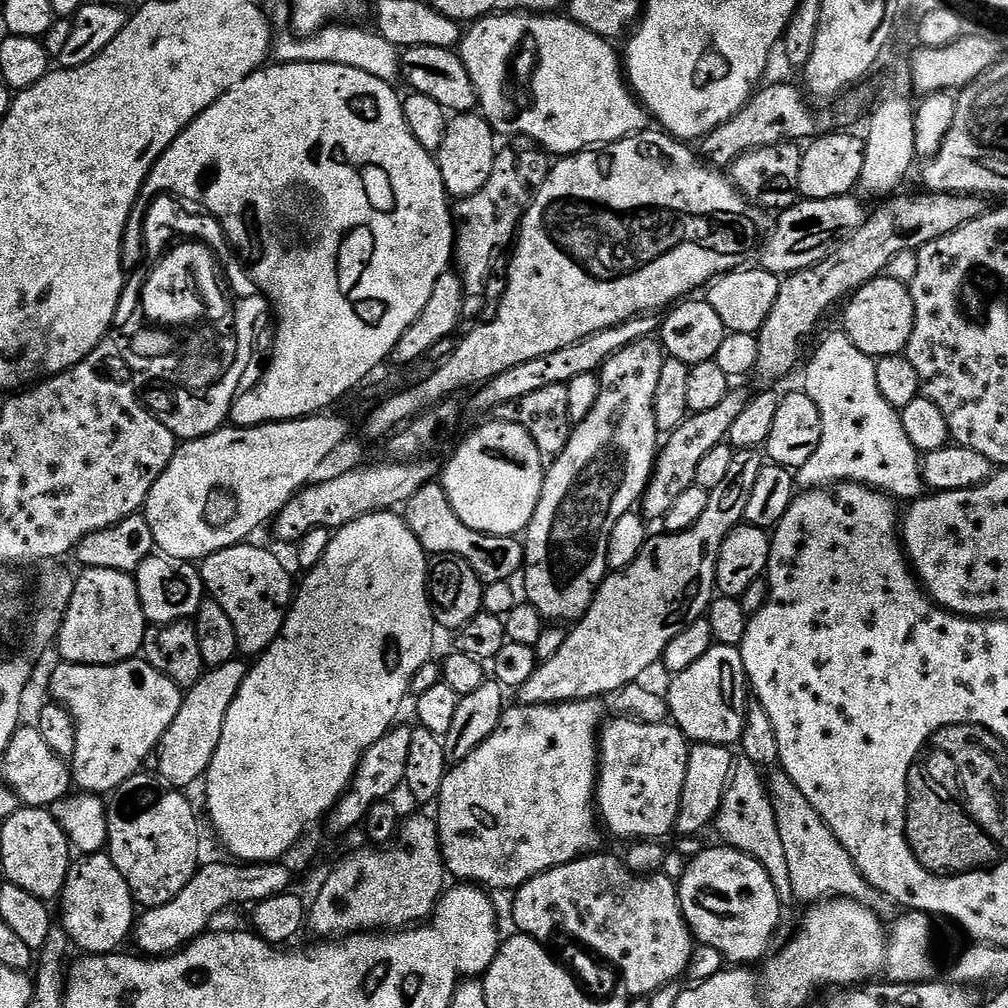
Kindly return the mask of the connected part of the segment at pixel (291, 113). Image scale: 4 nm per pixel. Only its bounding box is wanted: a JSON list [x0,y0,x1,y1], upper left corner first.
[141,63,456,428]

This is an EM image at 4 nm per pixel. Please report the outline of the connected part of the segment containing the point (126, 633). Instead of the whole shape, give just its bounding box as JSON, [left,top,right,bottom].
[54,568,150,664]

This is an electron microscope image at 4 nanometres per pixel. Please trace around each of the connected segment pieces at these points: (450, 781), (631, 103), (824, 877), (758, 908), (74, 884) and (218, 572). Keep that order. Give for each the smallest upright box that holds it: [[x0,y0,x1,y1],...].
[[438,699,605,890],[458,12,650,158],[767,770,874,902],[678,847,782,966],[58,851,138,954],[199,548,294,657]]

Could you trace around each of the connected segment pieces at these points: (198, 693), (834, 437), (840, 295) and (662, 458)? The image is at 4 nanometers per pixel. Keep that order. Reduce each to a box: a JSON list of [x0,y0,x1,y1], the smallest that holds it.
[[154,658,249,790],[794,342,926,502],[757,190,990,380],[642,387,750,521]]

